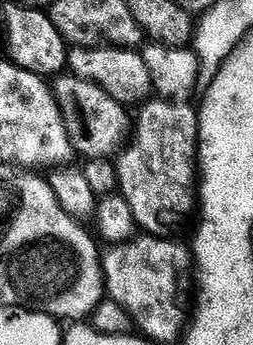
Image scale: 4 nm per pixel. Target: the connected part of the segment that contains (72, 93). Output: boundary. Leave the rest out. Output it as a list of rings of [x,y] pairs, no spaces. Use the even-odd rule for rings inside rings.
[[[68,75],[68,80],[59,78],[54,81],[53,91],[63,112],[63,121],[68,124],[67,134],[76,153],[92,156],[99,160],[102,156],[114,157],[124,147],[129,136],[128,109],[118,104],[110,94],[93,80],[80,80],[78,76]],[[75,108],[79,108],[79,120],[75,120]],[[124,139],[124,140],[123,140]]]

